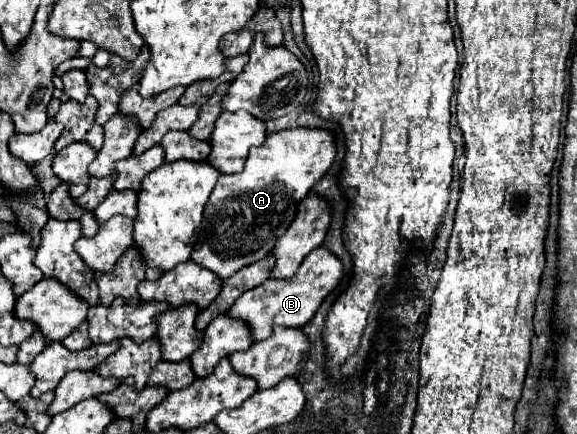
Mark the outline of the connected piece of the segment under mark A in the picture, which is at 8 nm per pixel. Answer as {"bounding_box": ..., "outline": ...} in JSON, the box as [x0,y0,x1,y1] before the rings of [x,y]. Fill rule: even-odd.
{"bounding_box":[190,129,336,281],"outline":[[[286,129],[266,137],[260,147],[254,147],[248,153],[246,165],[242,173],[236,175],[220,175],[218,183],[210,195],[208,207],[204,209],[202,227],[198,231],[198,239],[194,243],[190,261],[196,265],[214,271],[222,281],[234,275],[238,269],[264,259],[272,249],[276,239],[290,227],[298,203],[310,193],[314,183],[330,169],[336,155],[334,137],[330,131],[324,129]]]}

